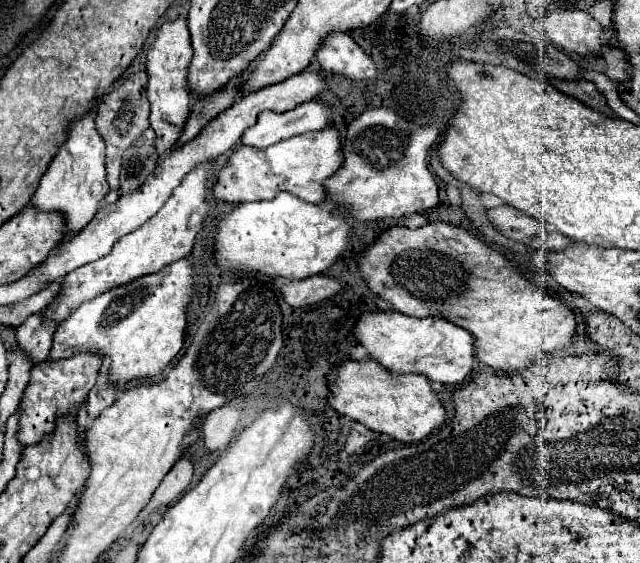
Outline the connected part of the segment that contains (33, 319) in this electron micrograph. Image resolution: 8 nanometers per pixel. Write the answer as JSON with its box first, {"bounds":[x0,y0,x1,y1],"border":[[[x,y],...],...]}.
{"bounds":[17,315,57,365],"border":[[[31,315],[17,329],[17,343],[33,365],[43,363],[47,359],[55,327],[57,323],[49,323],[47,319],[41,319],[41,315]]]}

